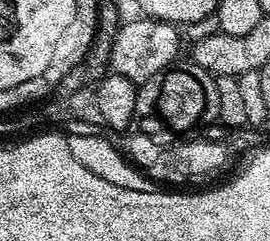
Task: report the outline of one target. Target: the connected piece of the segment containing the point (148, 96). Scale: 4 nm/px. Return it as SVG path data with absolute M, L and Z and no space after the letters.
M192 60L168 66L163 72L151 76L137 88L137 105L140 113L154 114L173 130L193 130L200 122L219 119L219 92L217 78Z

